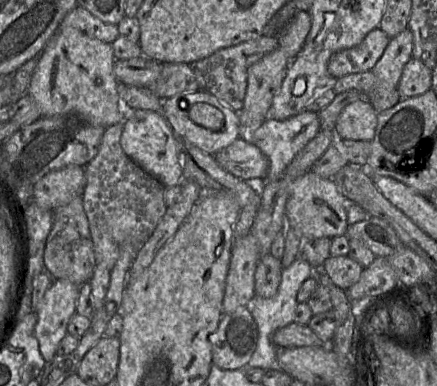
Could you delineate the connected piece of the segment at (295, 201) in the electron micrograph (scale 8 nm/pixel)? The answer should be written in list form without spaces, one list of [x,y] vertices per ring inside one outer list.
[[[309,170],[296,178],[290,185],[286,203],[285,227],[292,228],[303,239],[344,236],[348,230],[347,200],[340,194],[333,179],[322,178]]]

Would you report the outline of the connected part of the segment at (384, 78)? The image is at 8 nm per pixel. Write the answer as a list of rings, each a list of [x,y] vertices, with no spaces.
[[[409,28],[391,38],[372,71],[383,83],[397,88],[403,68],[411,59],[413,51],[413,34]]]

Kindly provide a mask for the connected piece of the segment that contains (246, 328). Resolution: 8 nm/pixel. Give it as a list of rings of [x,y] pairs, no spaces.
[[[247,306],[223,314],[211,337],[213,364],[224,370],[243,369],[255,350],[257,325]]]

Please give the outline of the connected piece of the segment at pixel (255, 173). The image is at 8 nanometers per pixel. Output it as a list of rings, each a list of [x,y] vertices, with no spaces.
[[[245,138],[235,140],[213,156],[228,173],[250,183],[263,181],[269,162],[261,150]]]

